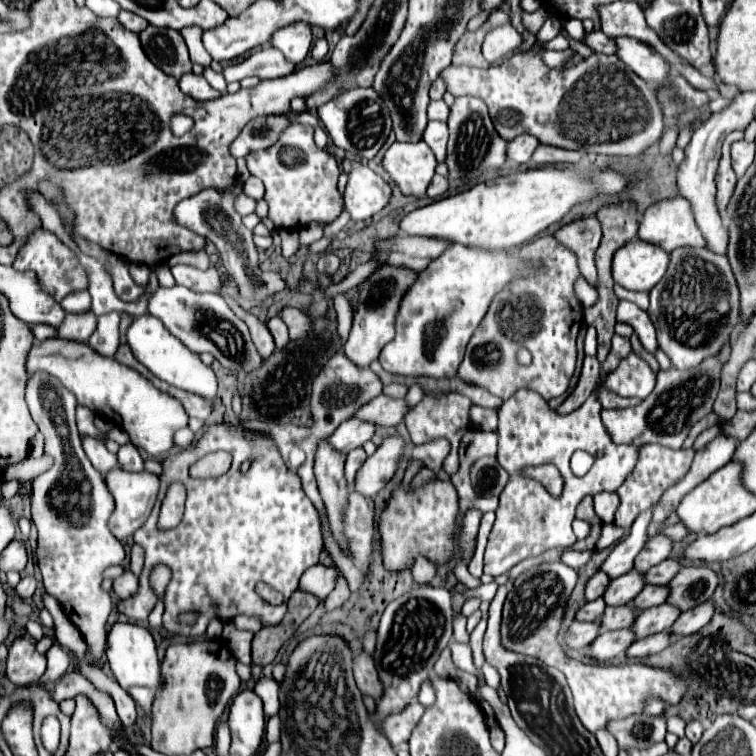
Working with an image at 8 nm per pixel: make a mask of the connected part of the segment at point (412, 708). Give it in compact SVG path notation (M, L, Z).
M414 701L408 707L404 707L402 711L392 713L390 717L386 717L380 725L380 731L390 741L390 745L396 747L396 745L410 739L410 733L416 727L416 723L420 721L422 713L424 713L424 707Z

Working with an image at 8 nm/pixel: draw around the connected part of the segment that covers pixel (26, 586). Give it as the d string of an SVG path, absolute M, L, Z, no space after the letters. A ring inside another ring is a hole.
M24 577L20 583L18 583L18 587L16 587L16 591L18 591L18 595L22 597L22 599L28 599L28 597L32 597L34 595L34 589L36 589L36 579L34 577Z

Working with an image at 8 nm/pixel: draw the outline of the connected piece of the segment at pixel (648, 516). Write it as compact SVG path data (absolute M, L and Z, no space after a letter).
M652 509L642 511L634 525L632 525L632 533L626 535L626 539L622 539L610 553L610 557L604 561L604 565L600 567L604 573L608 573L612 579L628 573L634 567L636 555L644 549L644 545L648 543L650 535L648 535L648 527L652 523Z

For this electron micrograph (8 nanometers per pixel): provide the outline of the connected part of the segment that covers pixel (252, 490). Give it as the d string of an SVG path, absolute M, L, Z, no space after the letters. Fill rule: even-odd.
M210 425L208 429L204 429L204 435L190 449L178 455L170 455L168 459L162 461L162 467L164 467L164 473L160 477L160 493L154 505L154 513L148 517L146 525L134 535L134 541L140 543L146 551L146 563L140 575L138 597L132 597L130 601L120 601L118 611L136 621L144 621L150 615L150 611L158 603L158 595L150 587L150 573L158 563L162 563L172 571L172 579L162 599L166 605L164 629L168 629L170 633L176 633L182 637L200 637L206 633L208 621L212 617L218 617L220 621L230 621L242 613L260 615L262 625L276 625L276 621L282 621L286 613L286 601L298 589L302 573L318 563L318 557L322 551L322 533L320 533L320 517L318 517L316 507L302 491L300 479L284 465L274 441L264 435L246 433L242 431L240 425L238 427ZM214 451L228 451L232 455L232 467L228 469L228 473L216 479L192 479L188 473L192 463L196 463L198 459ZM244 461L250 461L250 469L248 473L242 475L240 465ZM174 481L180 481L186 487L186 511L184 511L180 525L176 525L174 529L162 531L158 527L158 517L160 517L160 507L162 507L160 499L166 497L166 491ZM258 581L264 581L276 591L280 591L284 595L284 603L282 605L266 603L254 591L254 585ZM180 613L198 613L198 621L194 625L184 625L180 623Z

